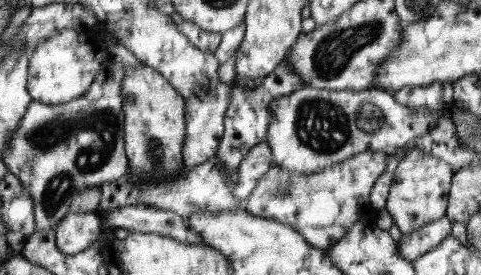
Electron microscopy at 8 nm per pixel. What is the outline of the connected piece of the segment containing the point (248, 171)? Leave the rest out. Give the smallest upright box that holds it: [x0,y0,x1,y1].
[232,140,273,201]

